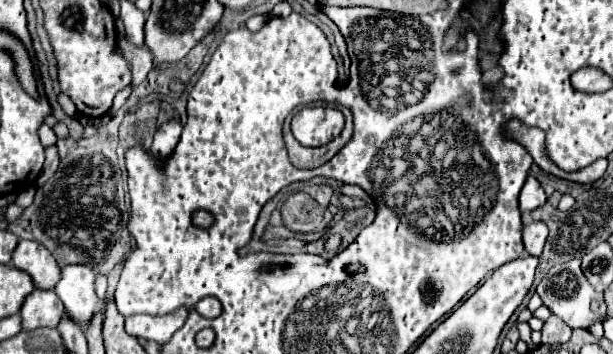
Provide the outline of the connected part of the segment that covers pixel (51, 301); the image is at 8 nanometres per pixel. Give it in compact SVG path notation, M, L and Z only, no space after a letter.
M35 289L21 307L21 317L25 321L25 331L33 331L37 327L57 327L65 311L61 309L61 299L55 291L39 291Z

